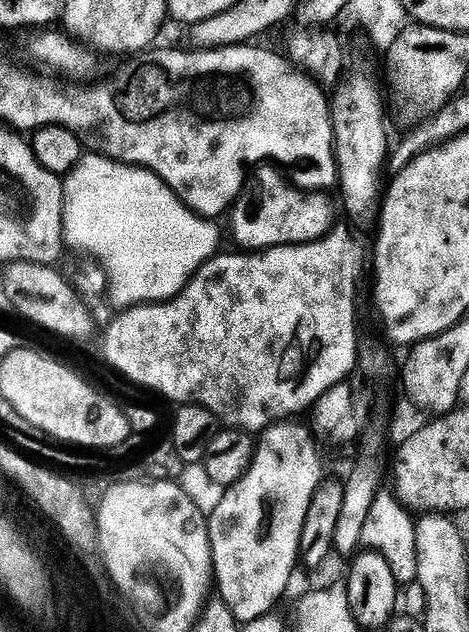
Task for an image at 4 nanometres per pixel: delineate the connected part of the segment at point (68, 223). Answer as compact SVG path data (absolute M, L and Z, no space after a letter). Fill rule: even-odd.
M101 153L86 154L79 166L70 171L68 175L64 176L63 186L65 188L65 241L70 248L78 247L81 251L86 251L89 255L94 255L100 266L103 268L107 281L114 286L114 295L116 300L121 303L134 304L136 302L143 302L146 305L151 303L160 303L164 300L173 298L184 289L187 280L197 274L197 270L208 263L214 255L218 254L219 247L217 247L217 226L216 222L208 219L202 219L201 216L196 215L195 212L189 210L184 203L181 202L179 196L164 183L164 181L153 174L152 171L145 170L144 167L134 167L128 163L118 163L116 159L106 157Z

